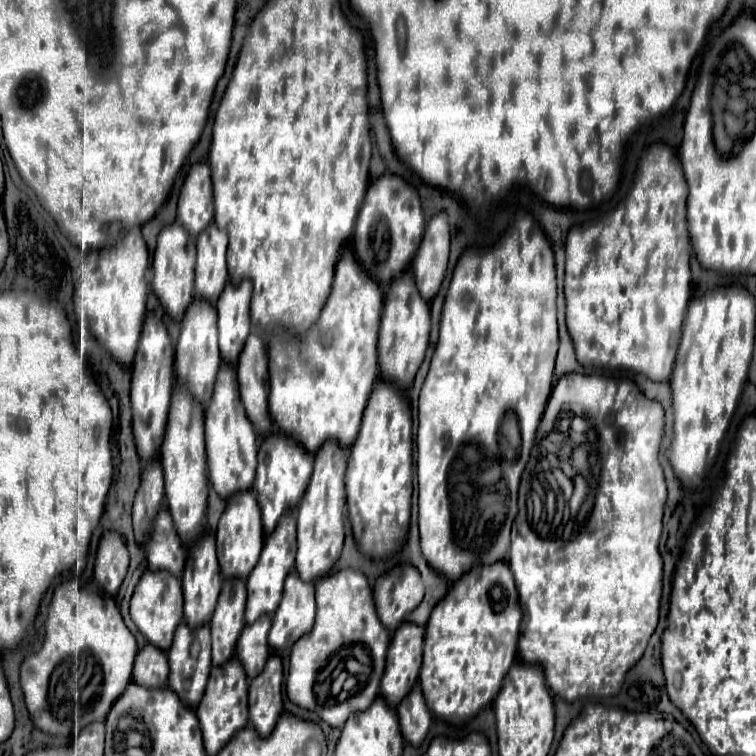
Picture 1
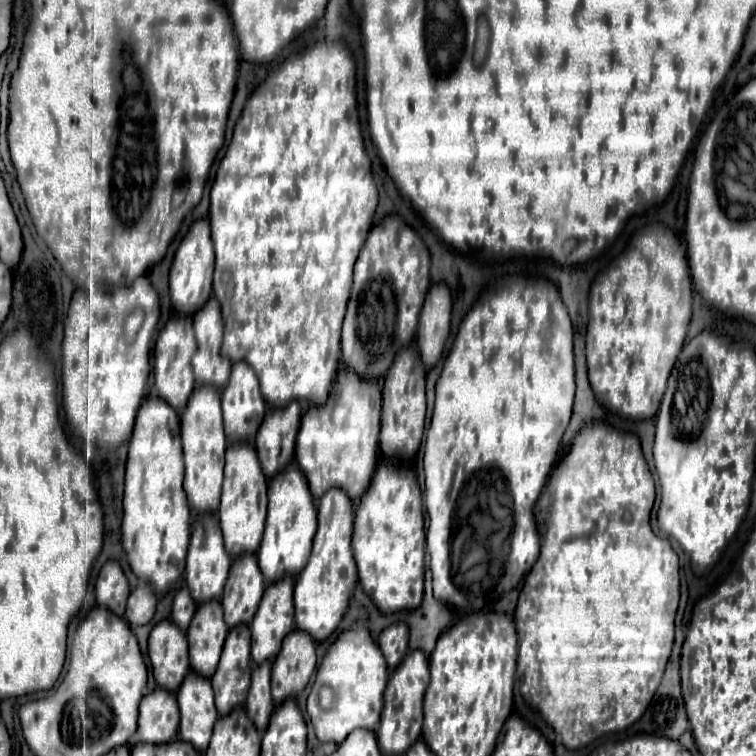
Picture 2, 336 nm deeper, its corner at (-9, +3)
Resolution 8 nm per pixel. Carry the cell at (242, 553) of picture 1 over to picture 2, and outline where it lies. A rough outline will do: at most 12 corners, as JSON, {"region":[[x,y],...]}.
{"region":[[256,555],[234,559],[220,599],[228,627],[262,599]]}

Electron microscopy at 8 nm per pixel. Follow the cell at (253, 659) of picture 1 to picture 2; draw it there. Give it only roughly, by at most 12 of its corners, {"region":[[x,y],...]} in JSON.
{"region":[[270,661],[252,663],[246,713],[264,731],[274,709]]}

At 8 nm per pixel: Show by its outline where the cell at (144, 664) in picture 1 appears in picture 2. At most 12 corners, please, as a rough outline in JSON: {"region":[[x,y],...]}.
{"region":[[156,687],[142,697],[136,741],[166,743],[178,733],[178,701]]}

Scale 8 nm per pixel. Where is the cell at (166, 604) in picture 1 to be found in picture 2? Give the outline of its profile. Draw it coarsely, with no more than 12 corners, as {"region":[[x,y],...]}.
{"region":[[170,619],[150,631],[156,683],[176,691],[190,671],[186,631]]}

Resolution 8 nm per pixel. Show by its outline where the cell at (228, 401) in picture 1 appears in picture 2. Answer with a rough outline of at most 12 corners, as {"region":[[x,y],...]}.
{"region":[[254,447],[226,449],[218,519],[232,557],[256,553],[268,479]]}

